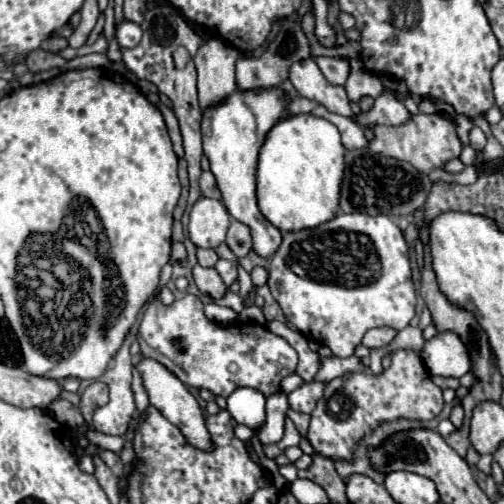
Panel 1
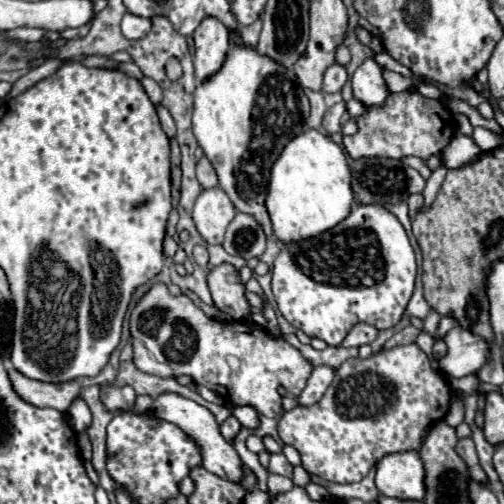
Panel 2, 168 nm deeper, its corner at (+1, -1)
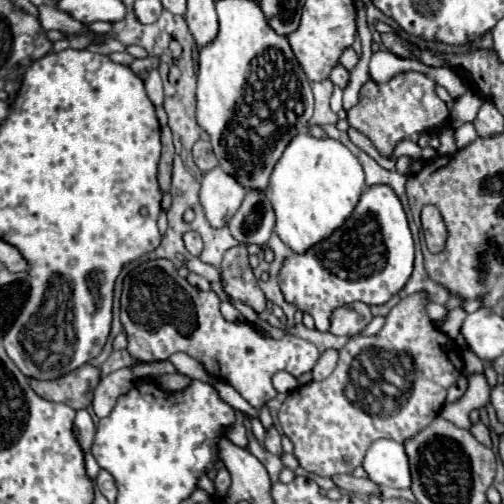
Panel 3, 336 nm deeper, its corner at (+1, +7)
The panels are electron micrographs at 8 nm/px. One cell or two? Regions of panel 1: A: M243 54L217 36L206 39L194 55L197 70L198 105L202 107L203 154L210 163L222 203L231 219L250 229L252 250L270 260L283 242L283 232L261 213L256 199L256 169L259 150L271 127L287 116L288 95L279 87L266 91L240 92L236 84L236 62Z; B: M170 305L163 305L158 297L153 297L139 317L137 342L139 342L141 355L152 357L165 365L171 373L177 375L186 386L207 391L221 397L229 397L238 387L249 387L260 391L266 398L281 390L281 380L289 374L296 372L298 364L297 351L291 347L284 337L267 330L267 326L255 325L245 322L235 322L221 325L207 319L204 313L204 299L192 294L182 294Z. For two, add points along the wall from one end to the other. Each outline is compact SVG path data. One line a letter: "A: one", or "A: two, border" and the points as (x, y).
A: two, border (237, 91), (229, 94), (215, 106), (202, 110)
B: one

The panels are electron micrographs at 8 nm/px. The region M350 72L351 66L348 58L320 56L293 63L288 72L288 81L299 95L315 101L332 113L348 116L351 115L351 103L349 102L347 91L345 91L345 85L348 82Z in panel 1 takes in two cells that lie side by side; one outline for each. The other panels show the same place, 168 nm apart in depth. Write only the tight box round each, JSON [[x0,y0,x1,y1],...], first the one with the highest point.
[[313,56,351,86],[288,59,351,115]]

